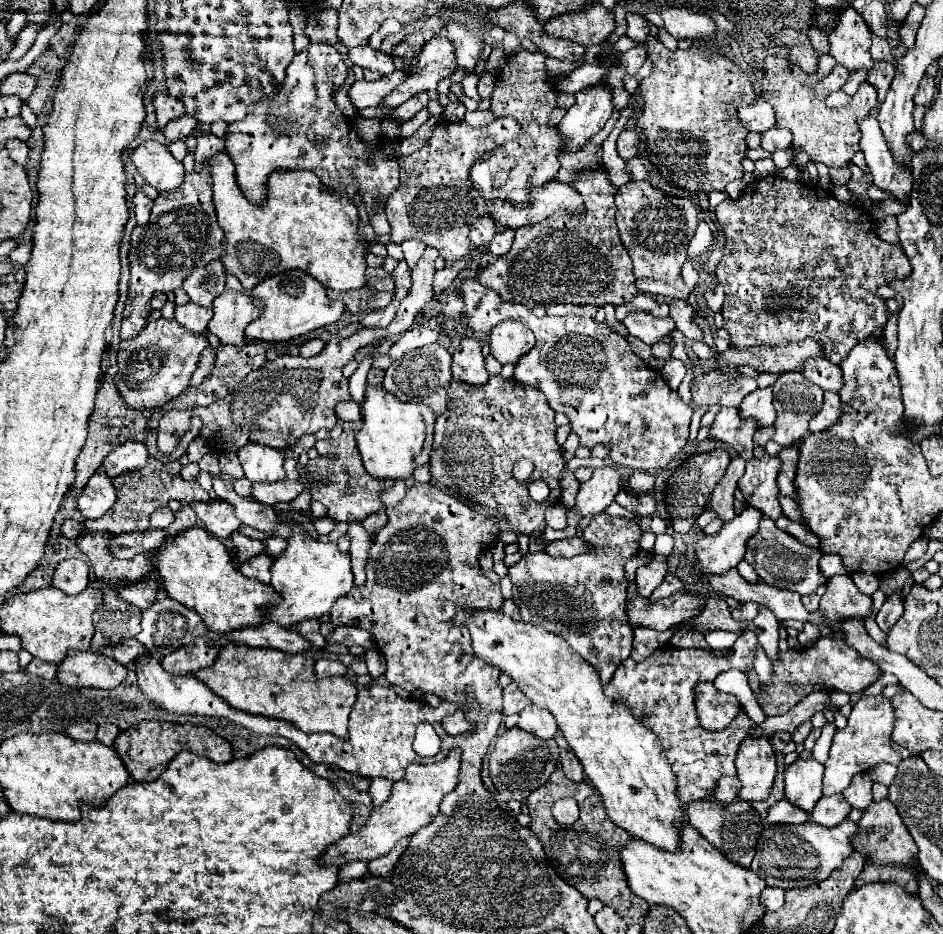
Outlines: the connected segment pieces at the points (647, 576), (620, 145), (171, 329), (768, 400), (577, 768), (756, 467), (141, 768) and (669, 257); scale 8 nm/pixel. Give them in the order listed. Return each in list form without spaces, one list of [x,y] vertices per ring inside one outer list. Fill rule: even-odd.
[[[665,560],[661,562],[651,562],[651,564],[645,564],[641,568],[637,568],[637,586],[639,586],[639,592],[649,598],[651,592],[663,582],[665,578]]]
[[[629,128],[625,132],[619,134],[617,138],[617,152],[623,160],[631,160],[635,156],[641,154],[639,150],[639,142],[641,142],[641,134],[635,128]]]
[[[151,320],[137,338],[119,344],[119,372],[115,376],[117,390],[127,408],[155,410],[165,402],[179,396],[187,386],[193,370],[197,368],[199,354],[207,346],[207,338],[203,334],[193,334],[185,330],[177,320]]]
[[[773,386],[767,388],[757,388],[749,396],[745,396],[741,408],[739,408],[743,418],[755,418],[759,426],[771,426],[775,422],[775,408],[773,408]]]
[[[563,750],[561,756],[559,756],[559,760],[561,760],[563,772],[565,772],[565,776],[567,776],[569,780],[573,780],[573,782],[581,782],[581,780],[583,780],[583,766],[581,766],[581,762],[575,758],[573,752]]]
[[[755,446],[753,458],[747,462],[745,476],[739,480],[739,490],[747,498],[747,504],[757,506],[765,516],[777,520],[783,510],[777,500],[777,474],[781,470],[781,460],[777,456],[769,456],[761,446]]]
[[[143,720],[137,726],[131,726],[129,730],[121,732],[115,740],[117,754],[121,756],[123,764],[127,766],[131,778],[135,782],[151,782],[157,780],[169,762],[183,750],[195,752],[199,756],[207,756],[215,762],[231,762],[233,760],[233,748],[227,740],[217,736],[213,730],[205,726],[191,726],[191,724],[171,724],[171,722],[159,722],[159,720]]]
[[[627,182],[615,196],[617,228],[621,242],[633,260],[637,290],[643,294],[663,294],[671,298],[687,298],[691,288],[685,286],[679,270],[687,260],[687,246],[699,224],[699,208],[693,196],[669,196],[651,182]]]

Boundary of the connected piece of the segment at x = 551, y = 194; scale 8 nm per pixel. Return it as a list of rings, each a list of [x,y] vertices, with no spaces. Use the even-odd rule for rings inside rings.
[[[499,118],[489,128],[473,128],[465,122],[439,122],[433,138],[411,156],[399,156],[401,166],[401,184],[389,196],[385,204],[385,214],[391,224],[391,240],[401,244],[407,238],[417,238],[427,246],[433,246],[441,252],[447,262],[461,260],[471,250],[469,232],[473,222],[479,216],[491,216],[495,222],[501,222],[507,228],[521,228],[527,224],[541,222],[557,210],[581,212],[581,194],[569,184],[551,180],[543,186],[533,188],[529,206],[517,206],[507,200],[485,200],[469,180],[469,168],[475,160],[485,158],[491,150],[501,146],[505,140],[517,140],[521,136],[521,126],[515,120]]]

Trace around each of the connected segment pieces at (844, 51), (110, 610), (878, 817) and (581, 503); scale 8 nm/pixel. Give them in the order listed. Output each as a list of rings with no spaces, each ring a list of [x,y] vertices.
[[[851,6],[841,14],[839,26],[829,34],[829,44],[829,54],[849,72],[871,70],[875,64],[869,52],[871,30],[863,16]]]
[[[101,588],[103,590],[103,604],[93,614],[95,620],[95,636],[91,640],[91,650],[101,654],[103,648],[121,644],[127,638],[133,638],[141,626],[141,612],[139,608],[129,606],[121,600],[115,588]]]
[[[887,798],[881,802],[873,802],[869,808],[865,808],[865,814],[859,820],[859,832],[853,838],[853,848],[865,852],[867,858],[875,864],[897,864],[917,858],[917,846],[913,844],[911,834],[907,832],[907,826],[903,824],[897,808]]]
[[[613,466],[595,468],[593,476],[581,484],[575,508],[581,516],[601,514],[621,490],[621,474]]]

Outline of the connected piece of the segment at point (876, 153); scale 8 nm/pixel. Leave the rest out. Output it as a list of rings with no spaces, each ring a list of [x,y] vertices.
[[[865,116],[859,120],[859,130],[861,130],[861,150],[867,160],[867,168],[873,176],[873,182],[889,190],[893,198],[897,200],[907,200],[907,192],[913,186],[913,176],[911,172],[903,170],[893,162],[893,156],[887,148],[887,142],[883,138],[883,132],[879,128],[879,122],[875,116]]]

